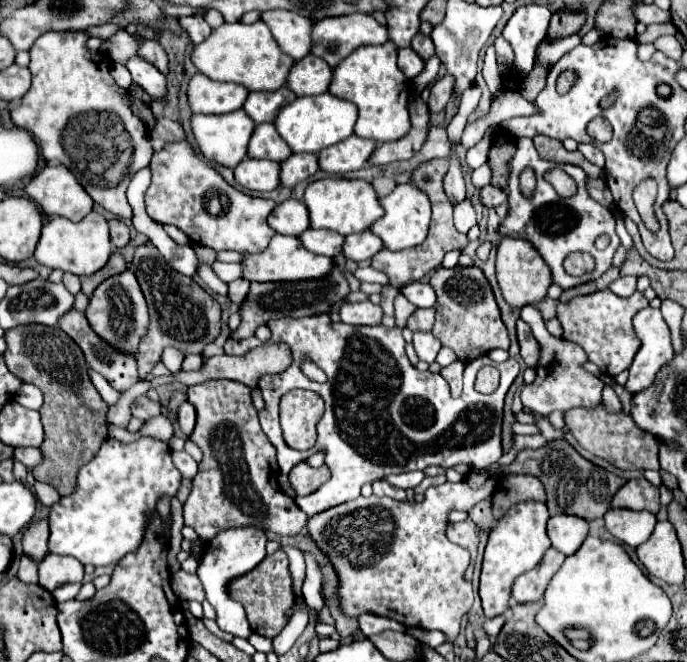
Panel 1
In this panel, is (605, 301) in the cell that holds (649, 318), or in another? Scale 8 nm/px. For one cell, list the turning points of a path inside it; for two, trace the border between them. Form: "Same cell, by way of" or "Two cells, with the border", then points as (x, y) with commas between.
Two cells, with the border (628, 371), (640, 348), (640, 340), (637, 338), (633, 328), (633, 318), (639, 310), (650, 307)

